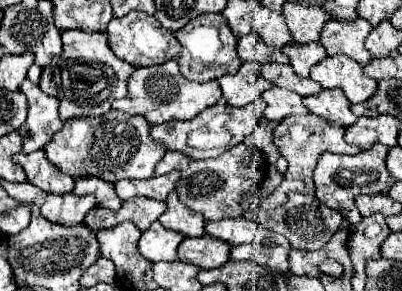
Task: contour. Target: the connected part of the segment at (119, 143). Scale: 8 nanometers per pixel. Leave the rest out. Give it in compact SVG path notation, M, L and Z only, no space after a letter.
M112 109L106 115L92 117L92 125L88 117L66 121L64 127L54 133L44 151L54 167L66 175L72 175L74 179L86 175L94 175L110 183L118 179L148 179L154 175L156 163L166 153L166 147L150 139L148 129L150 125L142 117L132 117Z

